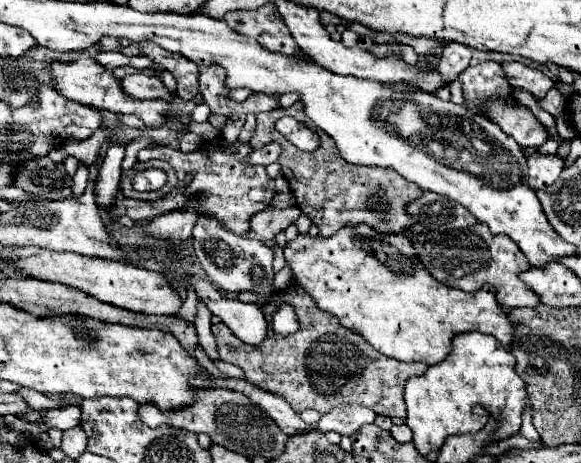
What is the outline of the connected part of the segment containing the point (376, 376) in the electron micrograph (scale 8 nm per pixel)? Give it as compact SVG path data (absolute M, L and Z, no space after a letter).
M287 287L281 295L283 303L293 303L301 329L295 335L281 337L269 327L269 337L259 347L253 347L235 339L225 323L217 323L211 331L221 361L241 367L249 383L281 395L297 413L315 409L323 415L337 405L365 405L379 415L405 417L403 387L411 375L423 375L427 371L425 363L403 363L379 353L361 335L345 329L339 319L319 311L301 287Z

